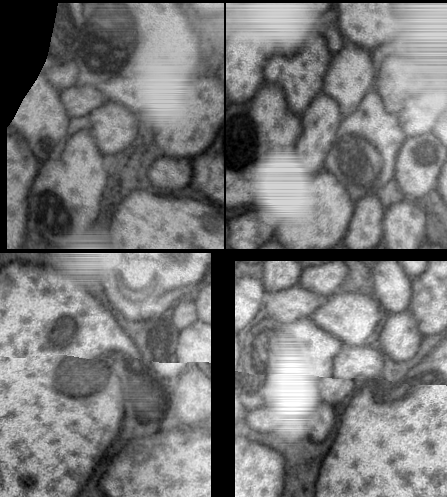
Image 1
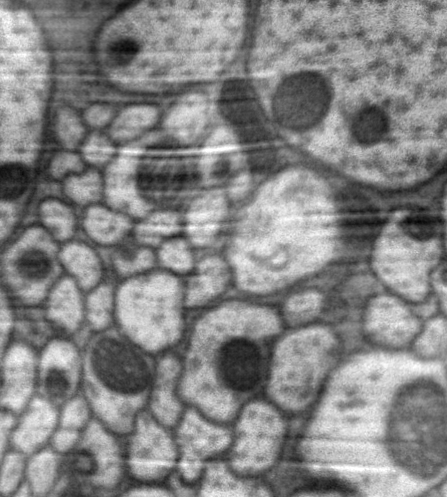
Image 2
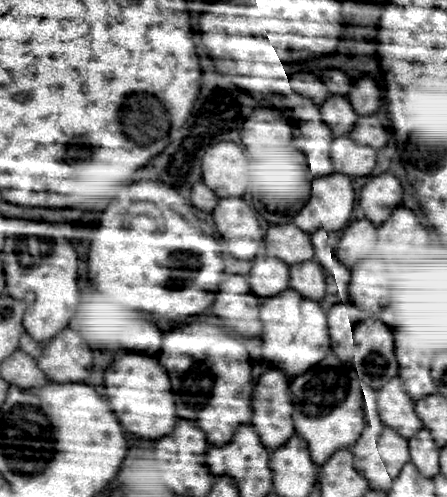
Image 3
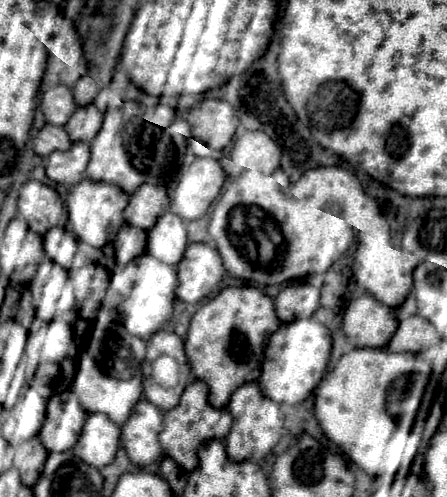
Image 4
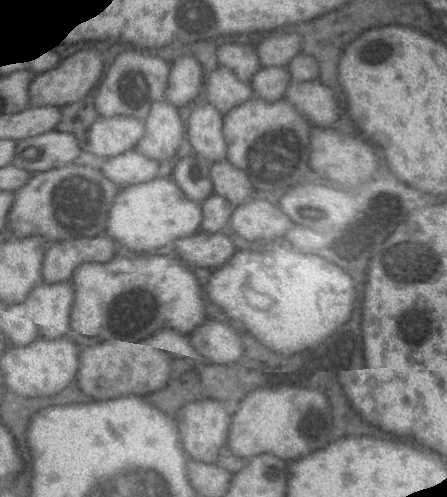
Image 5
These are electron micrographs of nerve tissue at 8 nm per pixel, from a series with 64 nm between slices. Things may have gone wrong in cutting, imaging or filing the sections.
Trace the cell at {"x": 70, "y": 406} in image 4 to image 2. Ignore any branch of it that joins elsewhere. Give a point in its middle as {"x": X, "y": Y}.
{"x": 72, "y": 414}

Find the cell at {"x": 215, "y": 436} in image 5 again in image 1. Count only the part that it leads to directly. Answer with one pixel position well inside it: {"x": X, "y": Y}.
{"x": 114, "y": 127}

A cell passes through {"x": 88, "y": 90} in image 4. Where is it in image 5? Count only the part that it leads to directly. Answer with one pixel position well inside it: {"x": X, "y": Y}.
{"x": 302, "y": 68}

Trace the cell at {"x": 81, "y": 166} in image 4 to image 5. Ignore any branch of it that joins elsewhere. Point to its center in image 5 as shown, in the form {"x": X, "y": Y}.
{"x": 222, "y": 89}

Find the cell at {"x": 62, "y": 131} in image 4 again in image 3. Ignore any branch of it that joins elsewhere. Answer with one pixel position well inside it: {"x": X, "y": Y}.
{"x": 368, "y": 132}

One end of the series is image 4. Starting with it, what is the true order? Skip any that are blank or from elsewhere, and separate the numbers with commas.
4, 3, 1, 2, 5

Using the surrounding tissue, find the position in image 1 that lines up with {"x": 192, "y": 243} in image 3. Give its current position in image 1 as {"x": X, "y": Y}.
{"x": 180, "y": 270}

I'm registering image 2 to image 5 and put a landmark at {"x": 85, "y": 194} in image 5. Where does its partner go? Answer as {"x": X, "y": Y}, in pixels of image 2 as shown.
{"x": 112, "y": 356}

